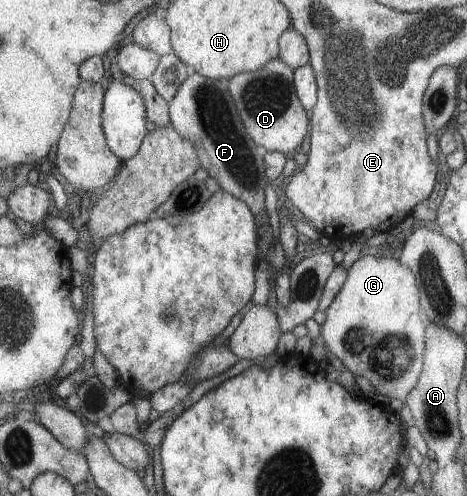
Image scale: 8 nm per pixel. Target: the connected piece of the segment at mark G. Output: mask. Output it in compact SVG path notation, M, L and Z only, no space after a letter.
M372 255L358 256L348 267L340 291L324 310L326 318L317 331L331 361L347 369L354 377L364 377L380 395L399 399L403 403L420 377L425 357L425 329L428 322L421 309L417 282L413 270L408 267L404 269L399 260Z

